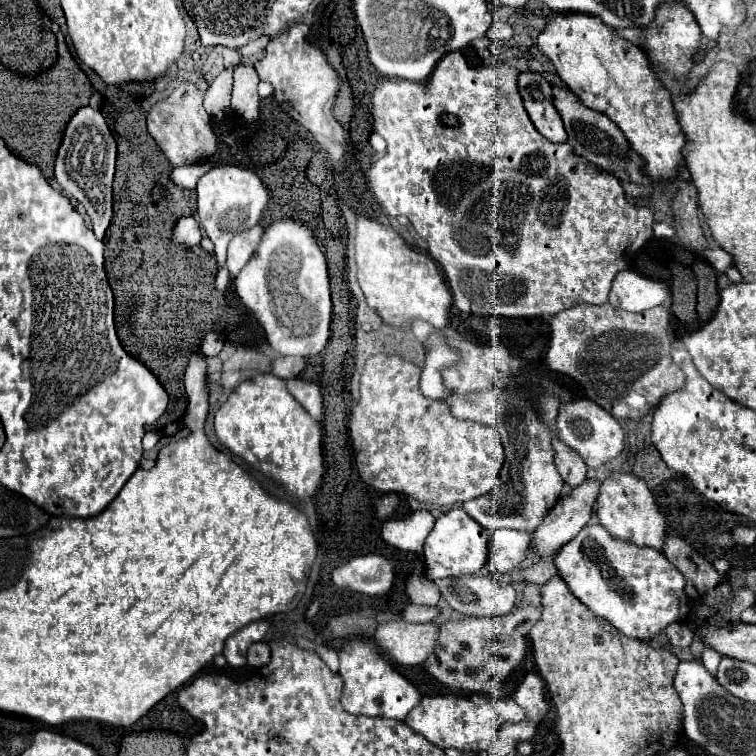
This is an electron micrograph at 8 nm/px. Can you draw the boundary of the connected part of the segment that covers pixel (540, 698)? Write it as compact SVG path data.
M528 674L524 678L524 682L518 686L514 694L514 700L518 706L524 708L526 718L530 718L532 722L540 722L548 712L548 706L544 700L544 682L536 674Z

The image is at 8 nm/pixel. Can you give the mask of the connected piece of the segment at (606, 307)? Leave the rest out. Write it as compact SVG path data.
M608 302L602 306L576 304L558 312L550 328L550 348L546 352L550 370L574 378L586 396L618 422L642 420L664 396L682 390L686 384L684 372L670 356L668 306L634 314L614 308Z

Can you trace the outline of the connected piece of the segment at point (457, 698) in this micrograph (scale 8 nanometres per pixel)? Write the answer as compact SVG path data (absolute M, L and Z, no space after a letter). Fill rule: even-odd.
M446 694L446 696L424 696L420 704L406 716L406 724L442 750L458 748L466 752L470 750L484 752L492 746L494 734L502 726L502 720L494 714L494 710L490 710L490 704L478 706L472 702L470 696Z

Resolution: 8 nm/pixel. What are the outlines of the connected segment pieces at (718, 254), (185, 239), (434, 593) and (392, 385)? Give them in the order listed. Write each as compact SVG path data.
M708 248L708 250L704 250L704 256L716 268L716 272L720 272L720 274L726 274L726 270L734 266L732 254L728 254L722 248Z
M192 216L180 218L180 220L176 222L176 226L174 226L172 238L174 238L178 244L182 244L182 246L196 246L196 244L200 244L200 238L202 238L202 234L200 234L200 224L198 224Z
M410 576L406 582L406 594L412 604L422 604L422 606L436 606L440 602L438 588L434 582L422 578L422 576Z
M376 354L366 360L360 376L360 400L352 408L348 420L356 470L364 484L376 492L406 494L422 504L436 504L438 508L462 506L464 502L490 492L498 484L504 446L494 428L454 418L442 400L426 398L420 392L420 376L422 368L402 356Z

